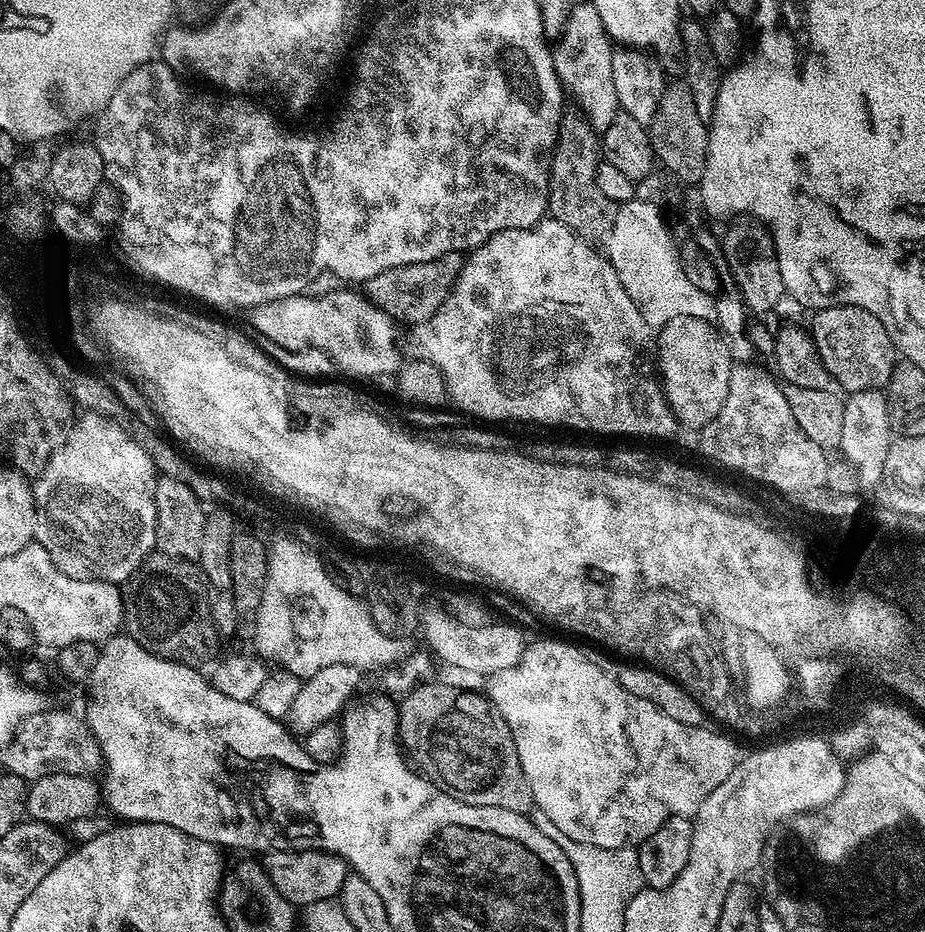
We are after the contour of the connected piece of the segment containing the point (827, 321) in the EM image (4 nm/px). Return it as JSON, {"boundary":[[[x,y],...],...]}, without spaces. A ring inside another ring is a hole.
{"boundary":[[[839,304],[821,308],[813,316],[816,317],[810,323],[810,331],[816,347],[845,393],[881,389],[887,385],[898,363],[898,349],[886,326],[882,326],[870,310],[862,310],[857,304]]]}

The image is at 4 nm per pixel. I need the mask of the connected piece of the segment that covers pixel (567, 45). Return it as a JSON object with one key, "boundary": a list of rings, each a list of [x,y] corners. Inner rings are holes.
{"boundary":[[[581,2],[572,11],[564,33],[559,37],[554,50],[556,73],[560,86],[574,103],[580,107],[582,115],[588,119],[587,127],[593,133],[602,134],[614,122],[620,111],[618,90],[614,90],[614,66],[612,65],[613,41],[604,29],[602,18],[591,2]]]}

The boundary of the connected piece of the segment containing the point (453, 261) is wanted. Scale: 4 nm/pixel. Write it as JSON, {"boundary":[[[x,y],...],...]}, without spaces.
{"boundary":[[[451,252],[430,262],[394,266],[390,270],[382,270],[382,274],[374,274],[374,278],[363,281],[362,292],[369,303],[385,312],[392,321],[415,326],[423,320],[429,320],[438,310],[438,306],[456,285],[461,267],[462,256],[459,252]]]}

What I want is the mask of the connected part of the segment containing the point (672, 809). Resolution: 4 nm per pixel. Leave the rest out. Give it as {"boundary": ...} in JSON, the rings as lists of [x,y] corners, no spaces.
{"boundary":[[[536,640],[533,644],[531,641],[515,664],[489,675],[486,682],[488,682],[486,689],[488,699],[510,726],[510,734],[516,743],[518,758],[528,779],[535,807],[541,808],[548,815],[546,818],[548,824],[559,826],[566,834],[570,834],[570,838],[574,838],[574,842],[586,842],[590,846],[603,848],[639,846],[671,816],[695,817],[702,802],[706,802],[709,794],[718,790],[718,786],[722,786],[722,782],[726,782],[726,778],[730,778],[730,774],[736,769],[738,763],[736,744],[730,737],[723,736],[720,732],[711,732],[711,727],[708,726],[700,728],[684,726],[681,722],[667,717],[654,702],[635,697],[634,694],[624,690],[611,671],[603,672],[582,649],[575,648],[572,644],[563,644],[560,640]]]}

